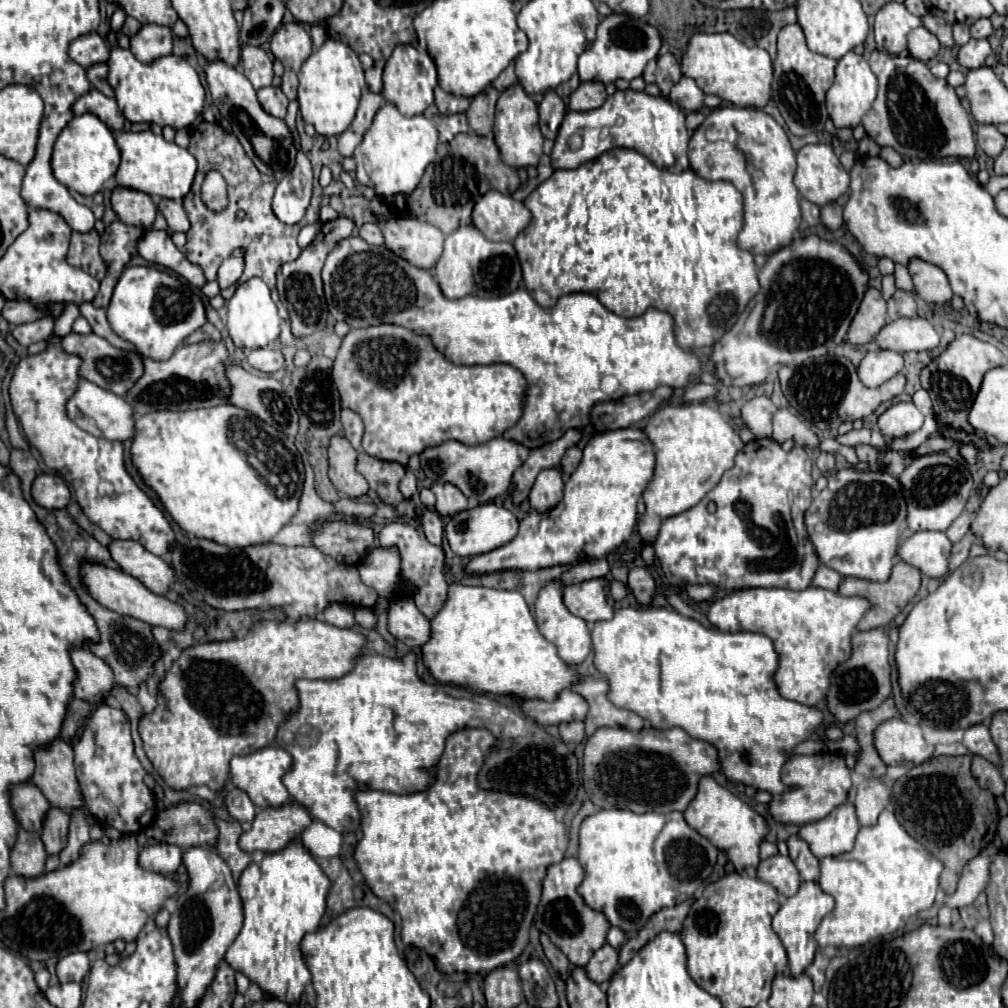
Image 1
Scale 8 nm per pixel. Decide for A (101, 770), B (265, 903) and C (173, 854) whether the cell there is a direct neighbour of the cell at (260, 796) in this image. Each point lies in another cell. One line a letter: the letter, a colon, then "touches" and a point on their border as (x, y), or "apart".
A: apart
B: apart
C: apart

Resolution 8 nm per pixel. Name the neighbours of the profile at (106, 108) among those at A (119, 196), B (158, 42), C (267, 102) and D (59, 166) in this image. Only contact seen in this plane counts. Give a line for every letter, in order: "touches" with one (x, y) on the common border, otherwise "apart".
A: apart
B: apart
C: apart
D: touches (97, 117)

